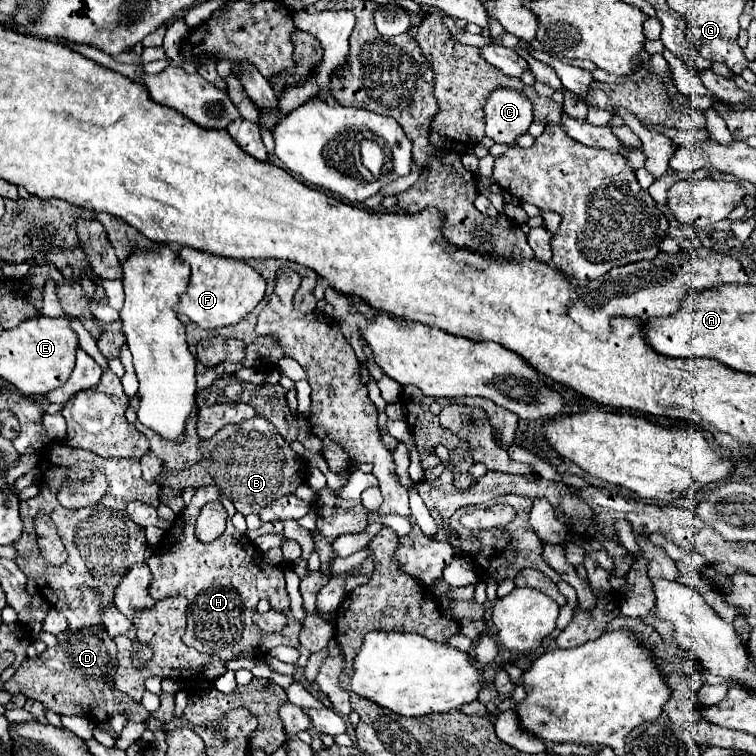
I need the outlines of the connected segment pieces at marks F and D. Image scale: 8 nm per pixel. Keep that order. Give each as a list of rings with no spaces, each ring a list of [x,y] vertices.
[[[181,248],[179,258],[191,266],[191,282],[185,294],[181,294],[175,306],[177,314],[185,314],[199,328],[213,330],[229,324],[237,324],[245,318],[265,296],[265,280],[243,260],[229,260],[207,252]]]
[[[91,628],[89,632],[63,632],[59,636],[59,646],[49,648],[45,654],[39,654],[35,660],[25,660],[17,672],[3,684],[3,690],[9,694],[25,694],[27,698],[39,700],[45,708],[67,714],[67,716],[85,716],[91,722],[107,722],[117,712],[129,712],[129,720],[147,722],[149,718],[157,716],[165,722],[173,716],[174,695],[163,692],[160,695],[160,707],[154,712],[147,712],[141,704],[133,704],[121,690],[111,688],[107,678],[113,678],[117,670],[115,660],[115,642],[107,636],[105,628]]]

